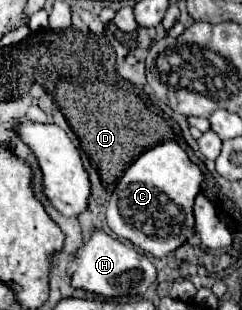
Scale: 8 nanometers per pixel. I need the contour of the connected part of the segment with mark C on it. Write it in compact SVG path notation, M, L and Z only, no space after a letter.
M161 142L145 150L123 174L107 206L107 226L155 258L165 258L193 236L193 200L203 174L177 142Z

